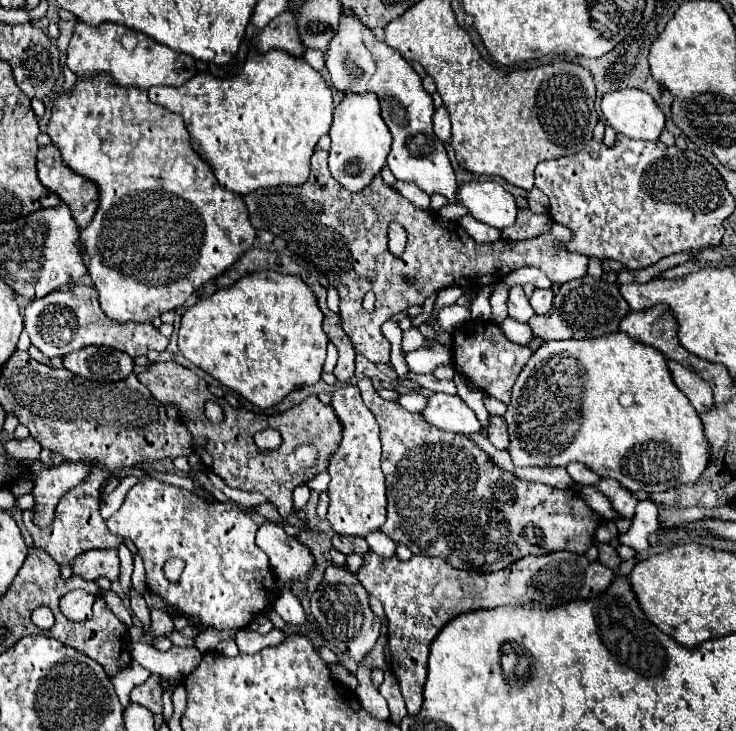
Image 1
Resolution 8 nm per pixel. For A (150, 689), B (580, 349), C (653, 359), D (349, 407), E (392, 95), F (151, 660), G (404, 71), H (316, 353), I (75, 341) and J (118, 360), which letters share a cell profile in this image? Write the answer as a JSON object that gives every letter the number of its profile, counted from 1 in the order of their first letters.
{"A":1,"B":2,"C":2,"D":3,"E":4,"F":5,"G":4,"H":6,"I":7,"J":8}

